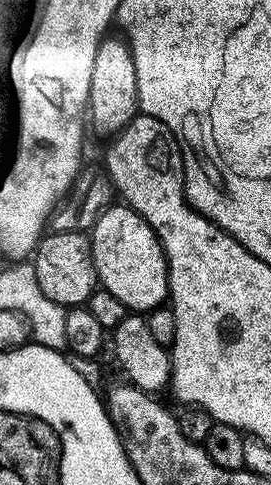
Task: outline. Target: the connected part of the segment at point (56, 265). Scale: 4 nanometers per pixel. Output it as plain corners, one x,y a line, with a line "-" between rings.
53,230
46,233
37,243
37,249
31,255
31,263
35,268
40,291
55,304
66,308
85,306
89,297
99,288
93,255
93,239
84,230
79,232

